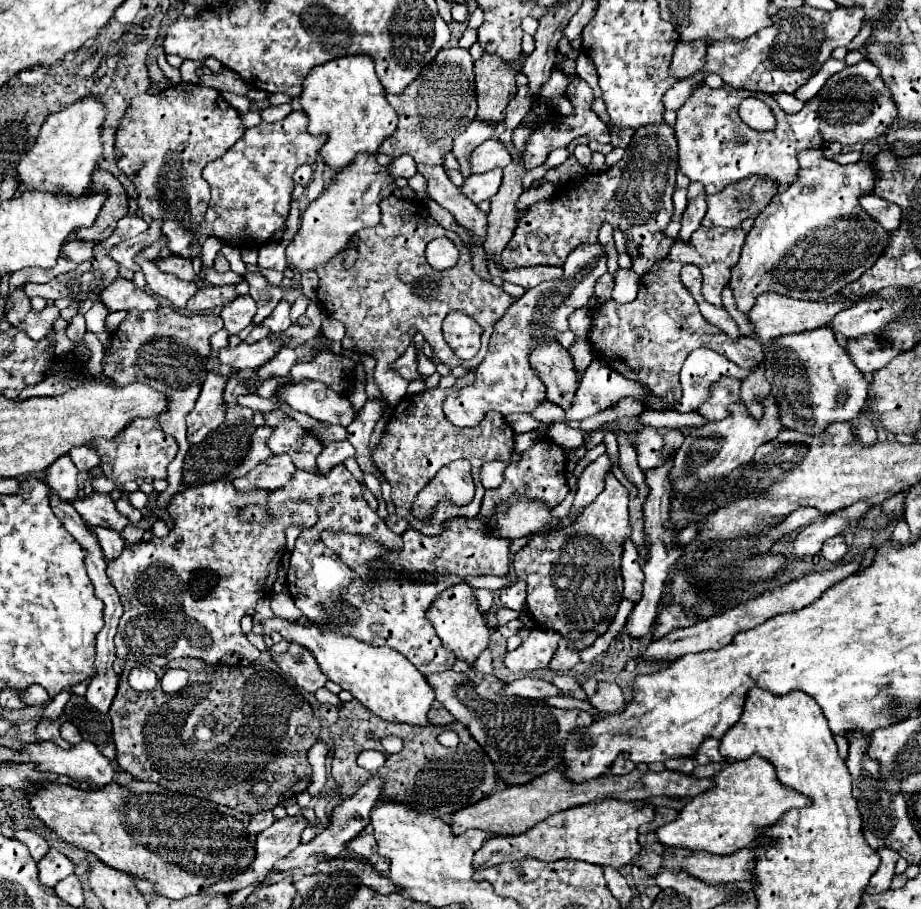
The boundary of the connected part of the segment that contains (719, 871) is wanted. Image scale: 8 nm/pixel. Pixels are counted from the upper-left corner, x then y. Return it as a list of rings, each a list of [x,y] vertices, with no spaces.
[[[754,848],[738,850],[730,856],[716,856],[708,852],[692,852],[680,866],[686,874],[710,886],[722,886],[754,876]]]

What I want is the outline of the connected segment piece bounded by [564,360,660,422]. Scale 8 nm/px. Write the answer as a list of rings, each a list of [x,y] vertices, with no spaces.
[[[592,360],[574,394],[570,410],[566,410],[564,422],[580,422],[592,414],[612,408],[624,396],[640,398],[652,410],[660,408],[660,402],[656,402],[656,398],[644,398],[638,382],[626,380],[600,360]]]

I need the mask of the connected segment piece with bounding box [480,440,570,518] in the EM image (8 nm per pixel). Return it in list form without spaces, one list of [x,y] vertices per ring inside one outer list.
[[[538,440],[532,448],[528,448],[522,454],[522,460],[510,464],[504,470],[504,482],[502,482],[500,488],[486,490],[480,514],[486,516],[486,518],[494,516],[496,514],[496,506],[502,504],[504,500],[510,500],[510,496],[526,496],[528,500],[540,500],[548,508],[558,506],[566,498],[566,494],[570,490],[568,482],[566,482],[564,460],[566,460],[566,452],[558,444],[554,444],[552,440]]]

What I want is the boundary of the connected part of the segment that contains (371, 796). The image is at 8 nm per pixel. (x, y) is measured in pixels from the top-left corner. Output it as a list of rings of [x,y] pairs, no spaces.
[[[374,776],[370,780],[366,780],[362,784],[362,788],[352,794],[350,798],[346,798],[342,804],[338,804],[332,812],[330,812],[330,824],[307,844],[301,843],[295,850],[292,850],[286,858],[280,858],[274,864],[274,872],[286,872],[286,870],[296,870],[296,868],[304,868],[304,866],[315,866],[321,861],[330,860],[330,858],[338,858],[342,854],[342,850],[346,848],[346,844],[356,838],[370,822],[368,822],[368,812],[372,810],[372,806],[376,804],[380,792],[384,788],[384,780]]]

